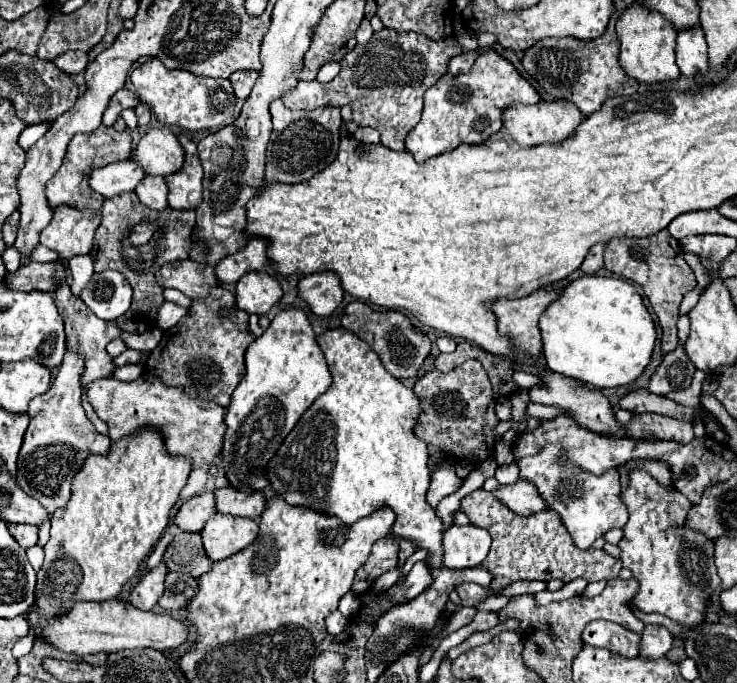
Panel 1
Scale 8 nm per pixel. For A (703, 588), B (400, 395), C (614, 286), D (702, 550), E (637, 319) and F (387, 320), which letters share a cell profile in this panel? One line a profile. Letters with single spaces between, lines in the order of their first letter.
A D
B
C E
F

